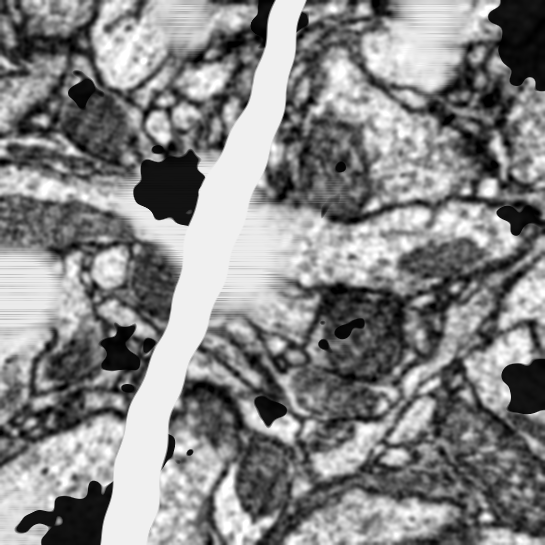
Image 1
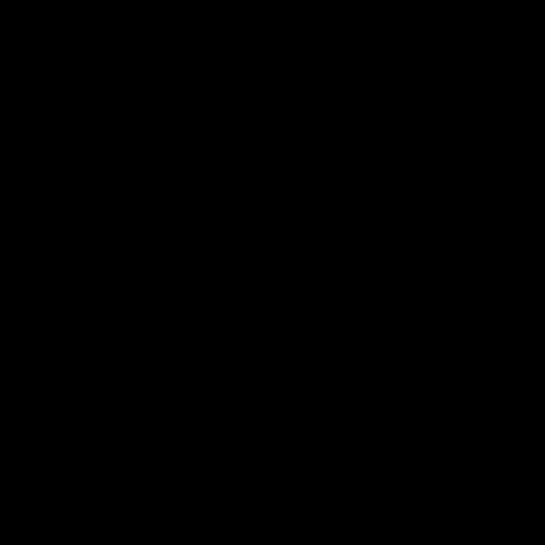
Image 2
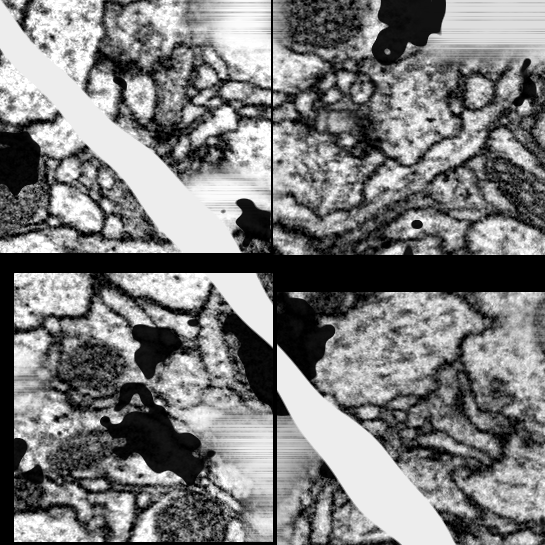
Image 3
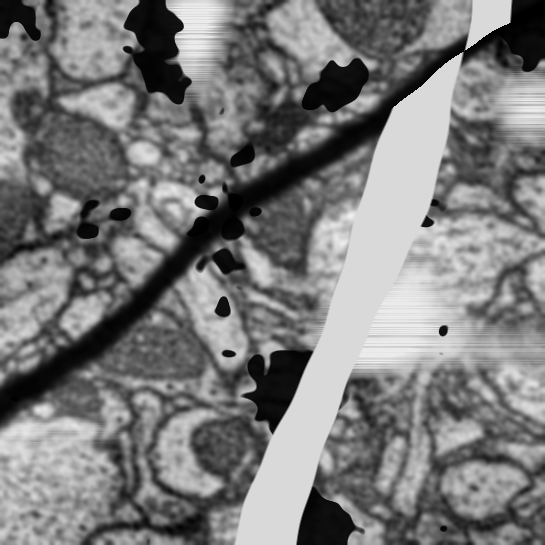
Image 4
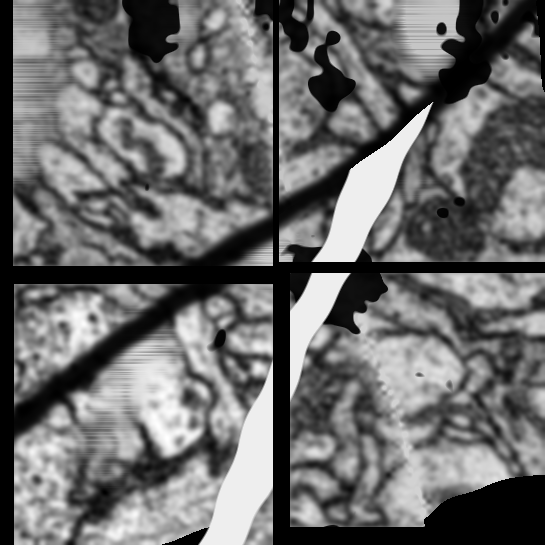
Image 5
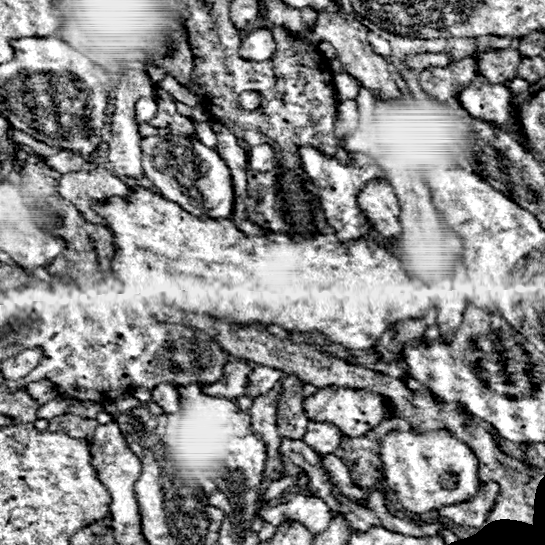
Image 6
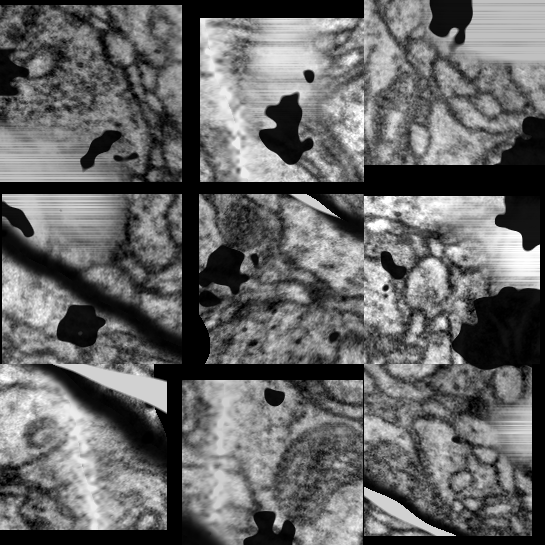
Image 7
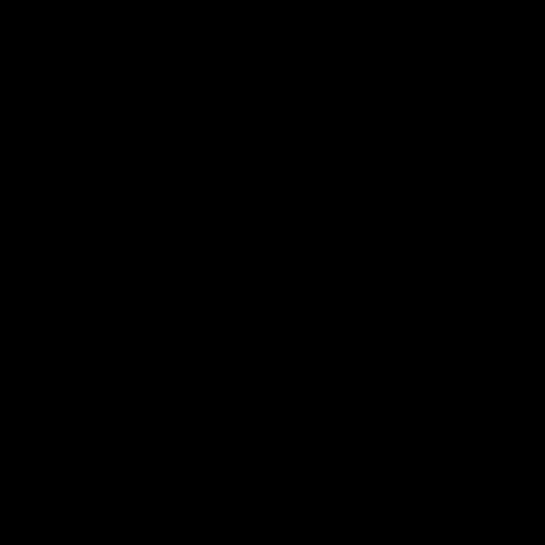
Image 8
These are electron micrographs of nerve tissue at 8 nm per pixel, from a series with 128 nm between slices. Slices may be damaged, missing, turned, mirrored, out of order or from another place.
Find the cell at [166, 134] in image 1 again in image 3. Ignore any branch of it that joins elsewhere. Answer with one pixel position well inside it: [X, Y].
[75, 209]

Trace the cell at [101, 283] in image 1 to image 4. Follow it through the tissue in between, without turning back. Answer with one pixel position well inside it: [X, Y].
[86, 312]

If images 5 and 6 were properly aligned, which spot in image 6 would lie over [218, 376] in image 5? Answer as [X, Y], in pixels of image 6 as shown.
[272, 437]

